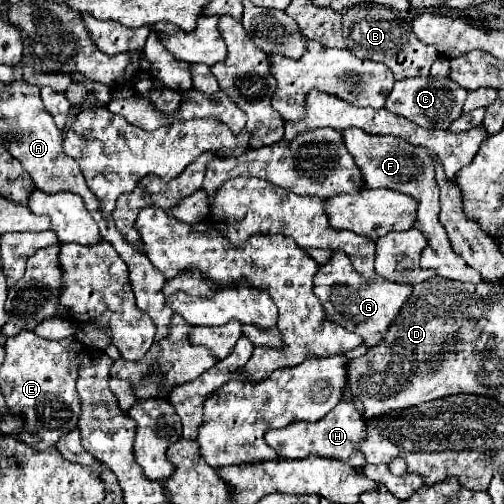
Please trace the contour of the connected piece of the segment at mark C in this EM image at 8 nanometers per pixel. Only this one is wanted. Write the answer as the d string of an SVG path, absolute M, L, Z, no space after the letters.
M410 77L394 83L392 93L386 99L386 109L394 115L402 115L422 127L432 129L448 129L454 119L462 115L462 105L466 101L466 89L458 87L450 77L434 79L434 77Z

